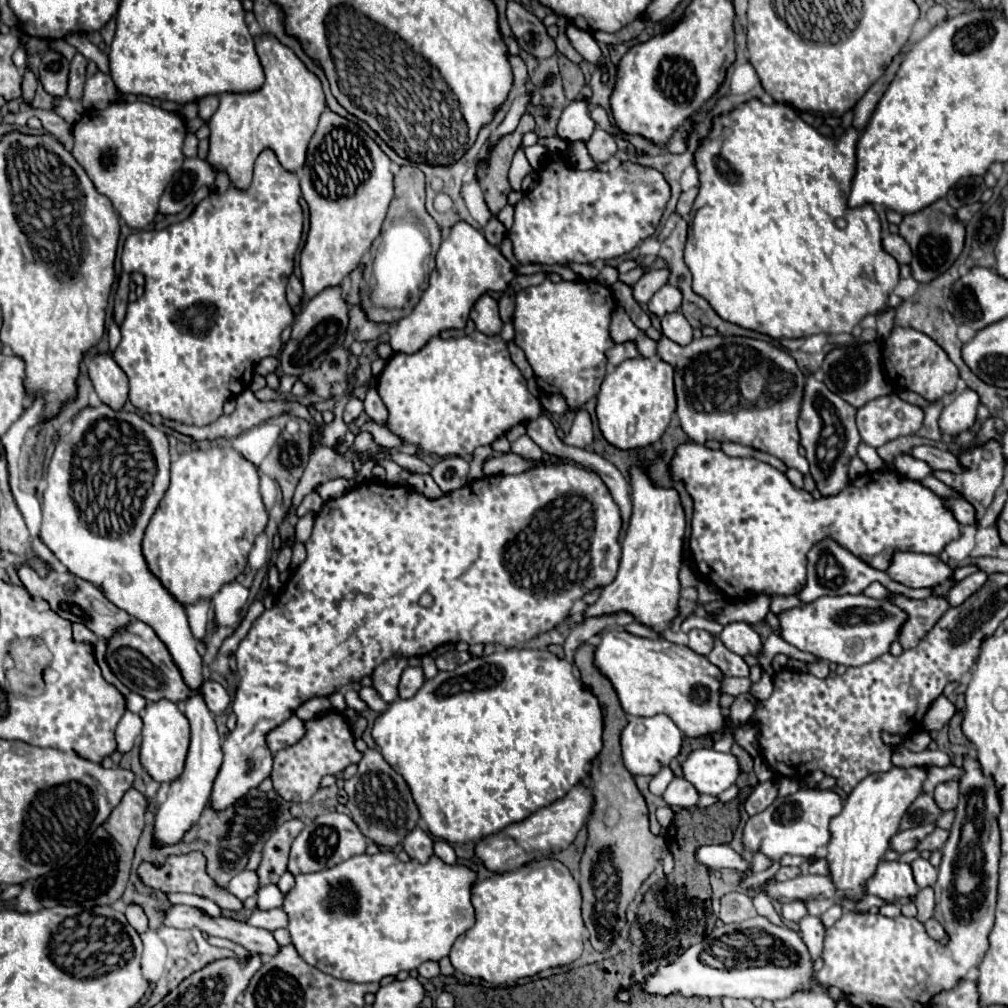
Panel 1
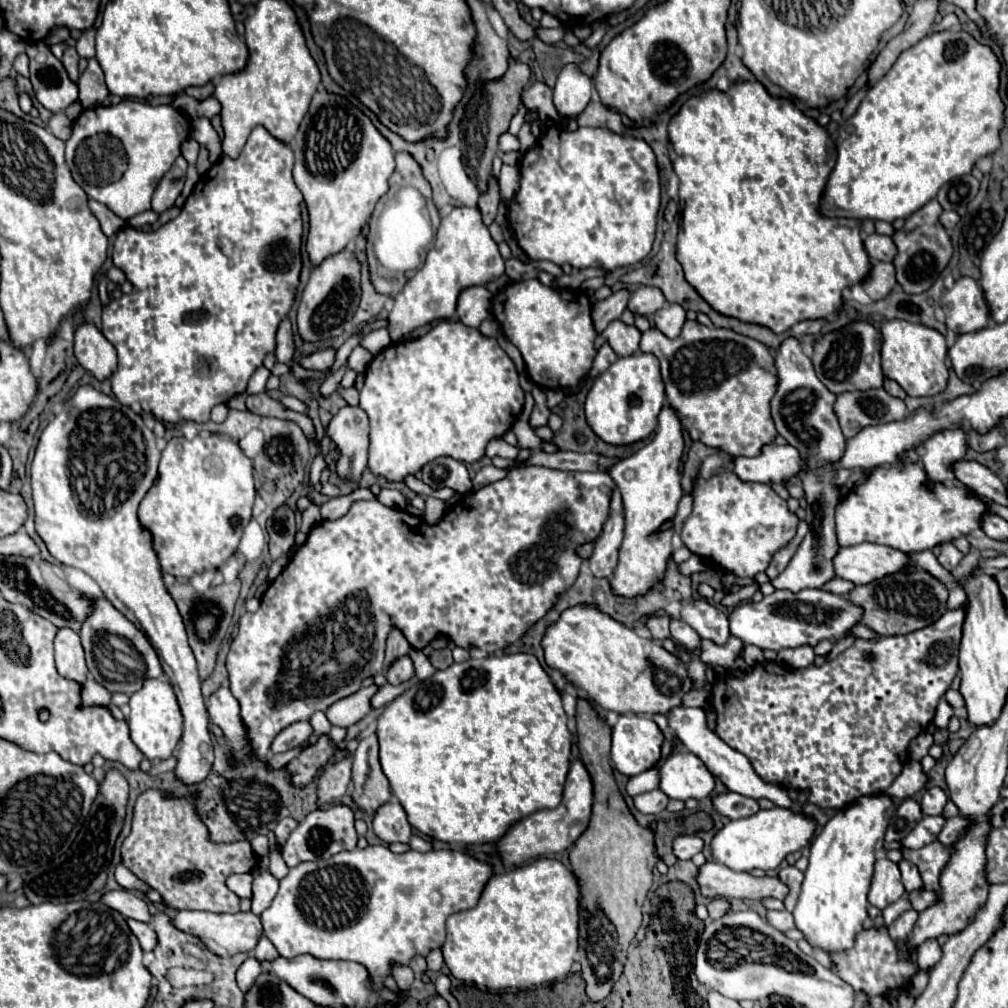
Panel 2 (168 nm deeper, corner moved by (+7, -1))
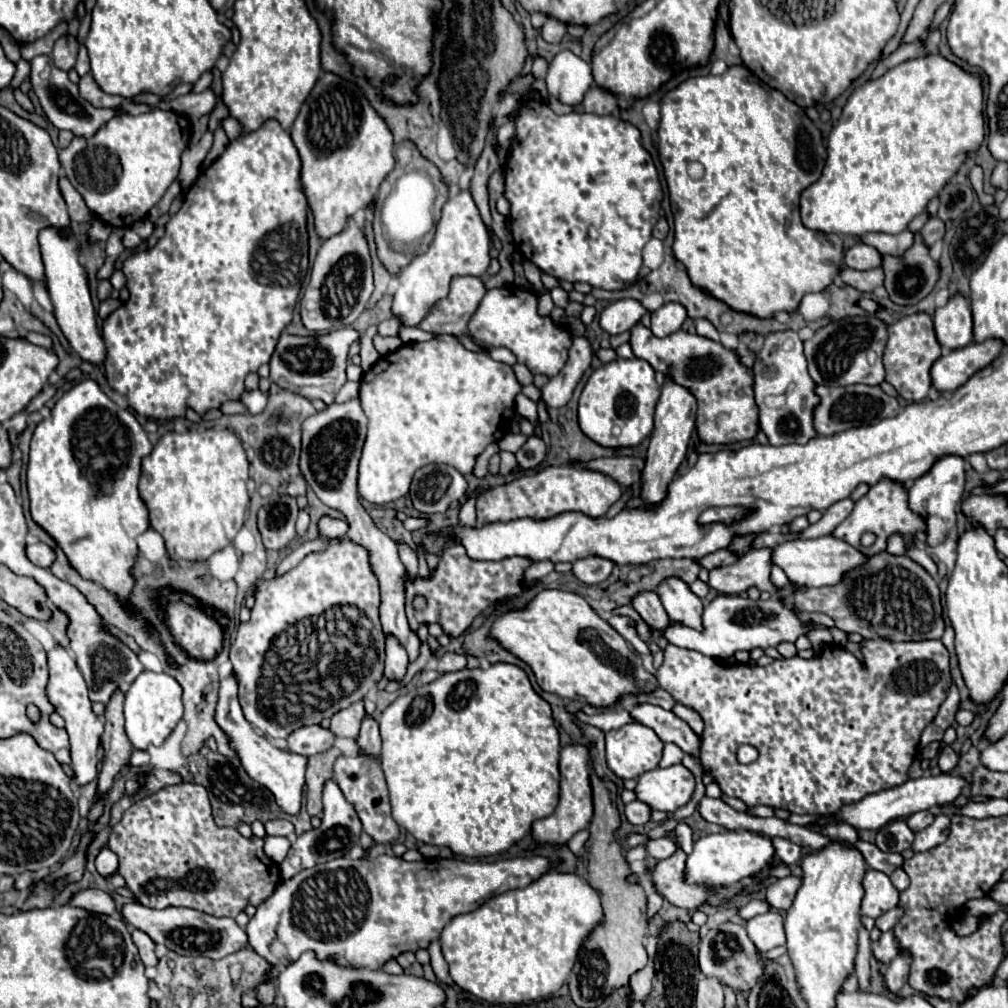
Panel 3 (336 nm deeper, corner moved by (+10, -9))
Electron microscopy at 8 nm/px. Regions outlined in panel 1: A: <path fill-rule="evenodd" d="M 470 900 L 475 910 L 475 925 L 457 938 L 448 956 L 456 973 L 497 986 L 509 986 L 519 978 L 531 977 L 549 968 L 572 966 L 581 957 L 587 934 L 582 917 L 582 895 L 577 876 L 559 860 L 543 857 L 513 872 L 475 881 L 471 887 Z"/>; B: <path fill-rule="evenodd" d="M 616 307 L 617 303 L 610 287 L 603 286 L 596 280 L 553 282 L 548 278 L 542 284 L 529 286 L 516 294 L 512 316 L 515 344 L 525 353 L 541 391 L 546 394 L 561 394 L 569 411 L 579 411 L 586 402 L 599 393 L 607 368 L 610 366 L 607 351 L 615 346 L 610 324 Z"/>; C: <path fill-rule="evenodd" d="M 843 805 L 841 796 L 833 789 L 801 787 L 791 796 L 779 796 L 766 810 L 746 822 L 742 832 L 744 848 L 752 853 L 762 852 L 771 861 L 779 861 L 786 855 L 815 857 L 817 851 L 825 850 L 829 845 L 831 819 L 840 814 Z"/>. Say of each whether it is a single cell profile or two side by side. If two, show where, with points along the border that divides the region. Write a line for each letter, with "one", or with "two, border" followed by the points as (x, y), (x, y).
A: one
B: one
C: one

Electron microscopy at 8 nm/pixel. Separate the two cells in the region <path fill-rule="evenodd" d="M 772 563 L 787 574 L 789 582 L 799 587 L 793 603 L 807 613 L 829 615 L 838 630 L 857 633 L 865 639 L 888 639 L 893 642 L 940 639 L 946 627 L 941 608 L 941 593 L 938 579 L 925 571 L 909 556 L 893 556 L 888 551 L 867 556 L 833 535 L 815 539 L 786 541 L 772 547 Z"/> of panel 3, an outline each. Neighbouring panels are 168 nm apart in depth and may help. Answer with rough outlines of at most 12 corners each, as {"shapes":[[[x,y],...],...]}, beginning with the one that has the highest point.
{"shapes":[[[833,535],[772,547],[801,587],[841,583],[869,556]],[[869,556],[793,603],[838,630],[940,639],[938,579],[909,556]]]}

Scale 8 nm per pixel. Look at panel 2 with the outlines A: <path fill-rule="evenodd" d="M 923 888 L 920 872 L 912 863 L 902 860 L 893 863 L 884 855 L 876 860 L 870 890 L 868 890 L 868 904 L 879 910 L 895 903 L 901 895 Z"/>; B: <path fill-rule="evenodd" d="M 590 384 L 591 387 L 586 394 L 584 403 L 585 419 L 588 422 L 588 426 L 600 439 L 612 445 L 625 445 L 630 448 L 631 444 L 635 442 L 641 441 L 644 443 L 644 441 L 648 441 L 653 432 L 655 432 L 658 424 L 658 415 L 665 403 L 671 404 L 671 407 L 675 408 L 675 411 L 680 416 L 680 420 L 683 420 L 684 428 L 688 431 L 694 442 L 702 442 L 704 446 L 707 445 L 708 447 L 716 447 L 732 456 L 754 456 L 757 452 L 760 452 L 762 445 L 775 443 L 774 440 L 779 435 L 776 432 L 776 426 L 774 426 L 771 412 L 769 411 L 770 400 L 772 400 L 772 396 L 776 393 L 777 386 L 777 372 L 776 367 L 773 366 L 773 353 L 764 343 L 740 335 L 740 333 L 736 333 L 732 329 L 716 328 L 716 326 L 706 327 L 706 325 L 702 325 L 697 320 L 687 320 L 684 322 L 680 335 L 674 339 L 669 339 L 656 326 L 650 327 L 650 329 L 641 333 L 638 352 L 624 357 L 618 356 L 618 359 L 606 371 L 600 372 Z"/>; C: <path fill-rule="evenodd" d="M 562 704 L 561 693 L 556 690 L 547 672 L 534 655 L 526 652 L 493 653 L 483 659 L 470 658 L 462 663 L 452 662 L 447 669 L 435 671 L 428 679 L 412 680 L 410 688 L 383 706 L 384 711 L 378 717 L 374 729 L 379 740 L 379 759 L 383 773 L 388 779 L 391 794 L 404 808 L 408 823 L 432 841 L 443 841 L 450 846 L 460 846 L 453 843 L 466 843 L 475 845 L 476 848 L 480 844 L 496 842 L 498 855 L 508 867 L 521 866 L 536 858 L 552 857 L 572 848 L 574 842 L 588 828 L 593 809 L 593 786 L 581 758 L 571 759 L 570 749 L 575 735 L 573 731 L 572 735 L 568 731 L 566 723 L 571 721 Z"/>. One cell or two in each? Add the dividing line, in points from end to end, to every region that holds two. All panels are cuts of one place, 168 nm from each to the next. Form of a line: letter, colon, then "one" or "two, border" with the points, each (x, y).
A: two, border (897, 863), (900, 880), (906, 892)
B: two, border (638, 351), (651, 352), (657, 358), (666, 402)
C: two, border (571, 759), (562, 788), (560, 802), (553, 808), (536, 810), (516, 821), (496, 843)

